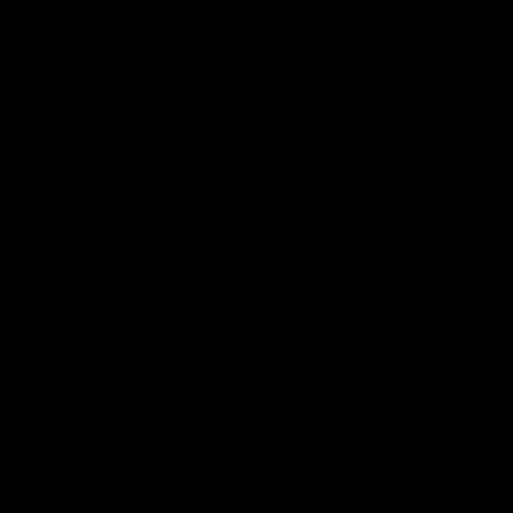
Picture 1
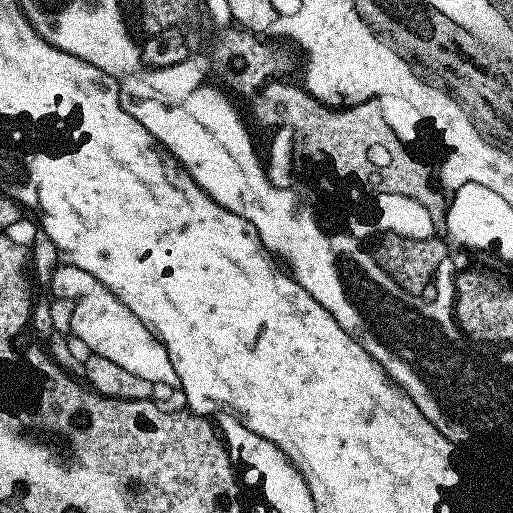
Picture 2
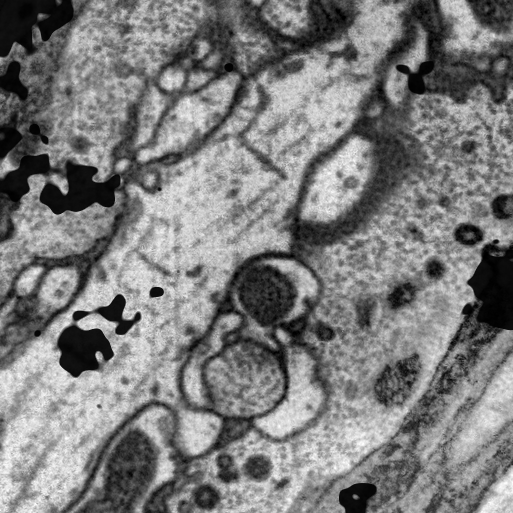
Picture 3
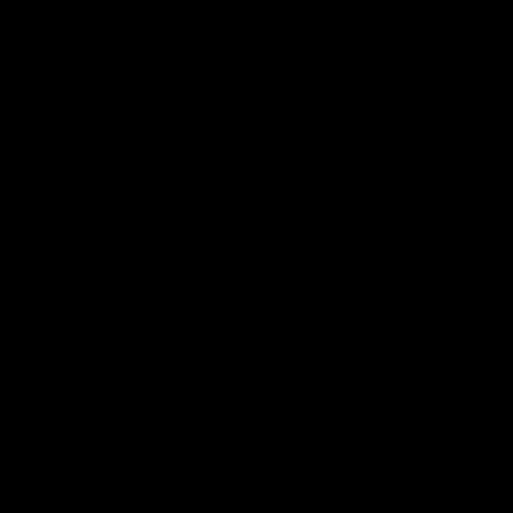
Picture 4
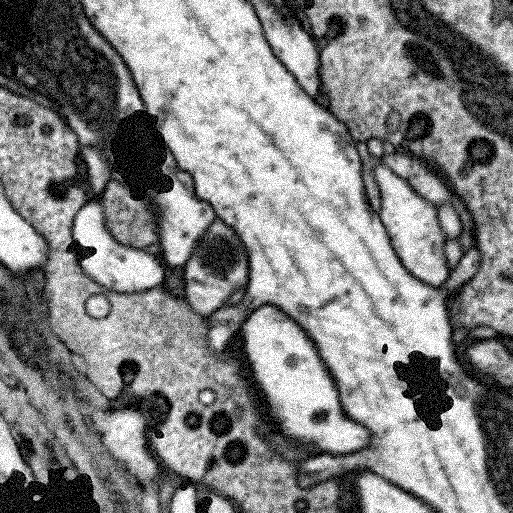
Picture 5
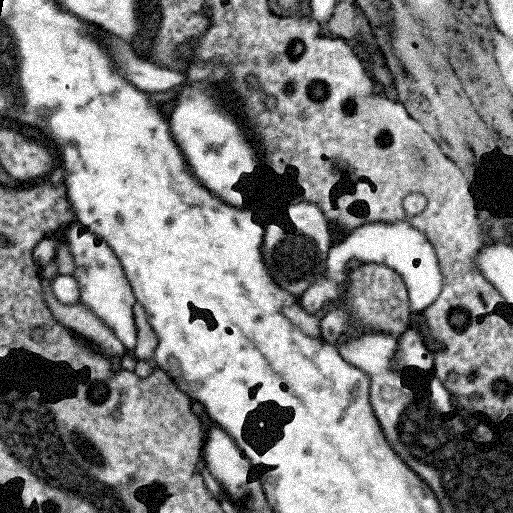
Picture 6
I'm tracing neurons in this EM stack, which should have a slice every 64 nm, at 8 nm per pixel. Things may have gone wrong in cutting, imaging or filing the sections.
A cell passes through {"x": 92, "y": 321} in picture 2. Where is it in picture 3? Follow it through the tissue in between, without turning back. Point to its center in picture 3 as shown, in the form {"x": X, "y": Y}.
{"x": 192, "y": 115}

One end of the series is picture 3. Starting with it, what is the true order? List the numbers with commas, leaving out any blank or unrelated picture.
3, 6, 5, 2

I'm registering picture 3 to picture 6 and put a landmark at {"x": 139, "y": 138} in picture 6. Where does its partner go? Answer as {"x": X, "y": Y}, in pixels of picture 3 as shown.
{"x": 337, "y": 110}

